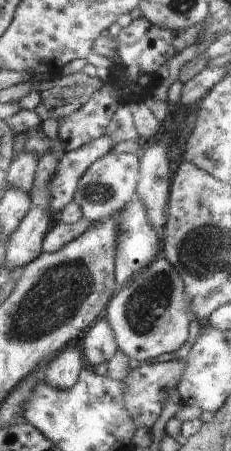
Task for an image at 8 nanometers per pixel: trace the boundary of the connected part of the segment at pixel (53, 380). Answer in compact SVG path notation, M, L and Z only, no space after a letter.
M81 346L64 347L47 362L46 383L56 389L70 389L85 364Z

